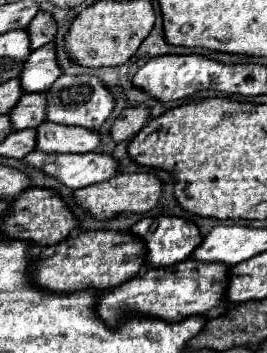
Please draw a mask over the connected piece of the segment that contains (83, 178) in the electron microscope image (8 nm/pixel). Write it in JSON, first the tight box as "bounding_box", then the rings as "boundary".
{"bounding_box":[24,152,118,190],"boundary":[[[30,152],[24,158],[28,164],[44,170],[46,174],[58,178],[62,184],[78,190],[94,182],[108,180],[118,174],[118,160],[112,154],[48,154]]]}

